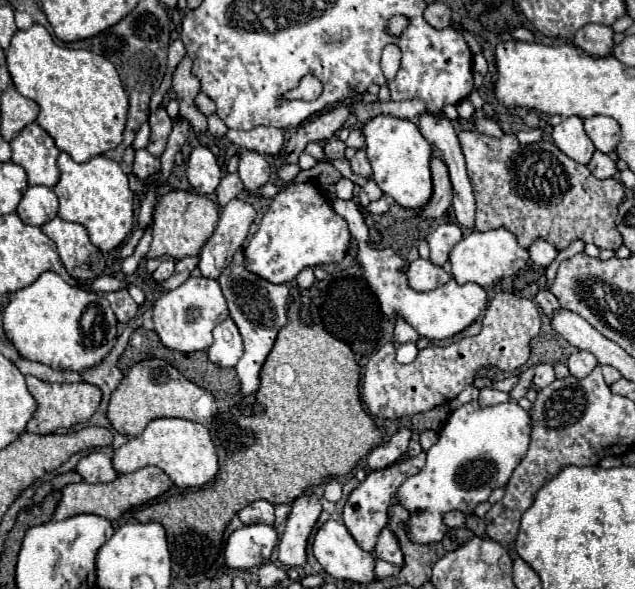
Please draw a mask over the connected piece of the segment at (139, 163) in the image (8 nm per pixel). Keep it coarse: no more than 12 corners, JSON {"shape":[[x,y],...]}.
{"shape":[[137,150],[133,174],[141,180],[155,174],[161,162],[147,150]]}

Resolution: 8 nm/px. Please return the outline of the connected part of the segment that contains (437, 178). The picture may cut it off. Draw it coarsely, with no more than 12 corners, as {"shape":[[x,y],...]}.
{"shape":[[431,158],[433,194],[419,212],[441,218],[453,200],[449,172],[441,158]]}

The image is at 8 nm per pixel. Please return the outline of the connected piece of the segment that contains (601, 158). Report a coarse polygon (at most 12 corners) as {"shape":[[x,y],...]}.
{"shape":[[593,154],[589,166],[599,180],[617,174],[615,162],[607,154]]}

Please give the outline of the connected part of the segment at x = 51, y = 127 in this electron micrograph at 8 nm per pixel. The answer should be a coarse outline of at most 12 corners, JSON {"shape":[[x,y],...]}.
{"shape":[[39,24],[5,54],[37,124],[75,162],[121,144],[115,66]]}

